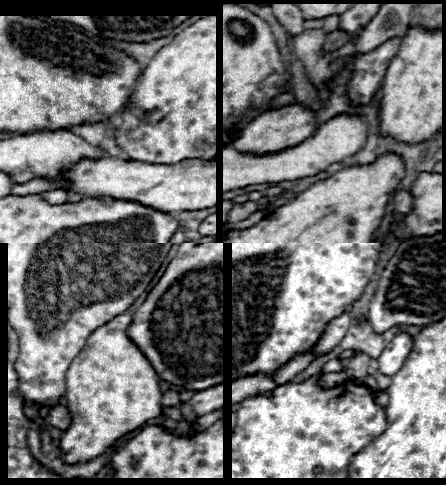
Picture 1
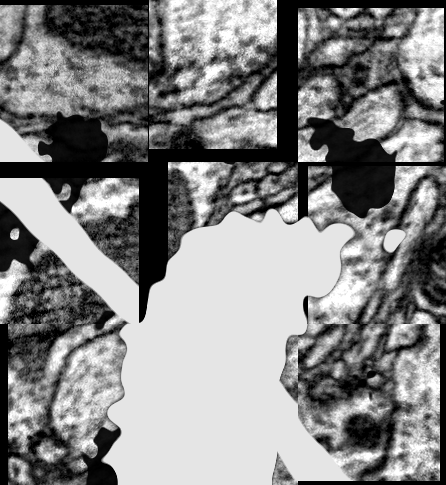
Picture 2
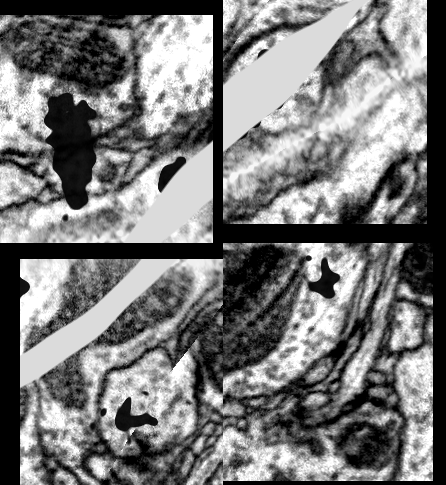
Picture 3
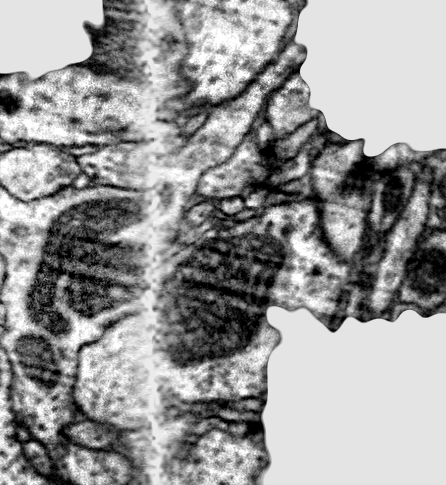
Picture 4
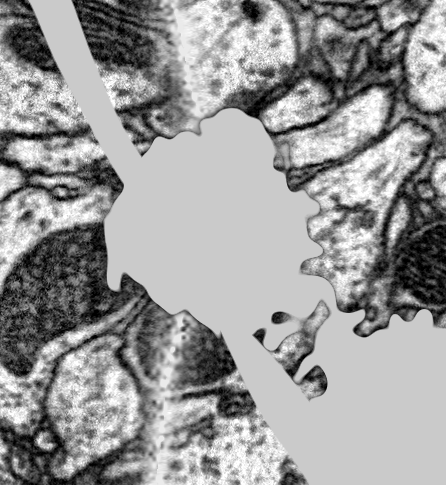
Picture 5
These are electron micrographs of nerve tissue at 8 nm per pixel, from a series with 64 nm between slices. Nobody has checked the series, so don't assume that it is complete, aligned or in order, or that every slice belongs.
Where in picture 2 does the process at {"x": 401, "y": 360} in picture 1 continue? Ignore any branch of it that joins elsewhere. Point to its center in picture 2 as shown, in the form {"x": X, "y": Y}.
{"x": 405, "y": 327}

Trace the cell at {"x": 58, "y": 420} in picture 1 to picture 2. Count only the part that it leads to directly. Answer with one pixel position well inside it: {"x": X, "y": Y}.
{"x": 47, "y": 451}

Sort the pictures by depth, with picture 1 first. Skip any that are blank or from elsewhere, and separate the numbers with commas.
1, 5, 2, 3, 4

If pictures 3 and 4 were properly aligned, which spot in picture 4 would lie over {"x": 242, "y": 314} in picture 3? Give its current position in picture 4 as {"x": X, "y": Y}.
{"x": 222, "y": 301}

